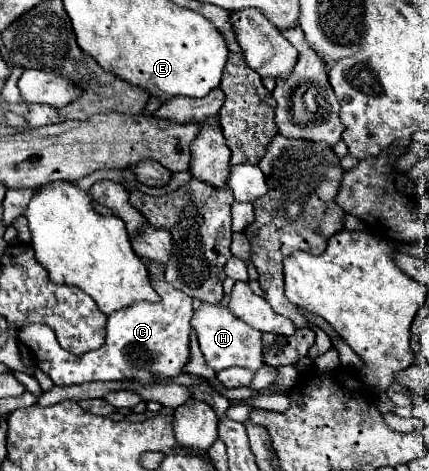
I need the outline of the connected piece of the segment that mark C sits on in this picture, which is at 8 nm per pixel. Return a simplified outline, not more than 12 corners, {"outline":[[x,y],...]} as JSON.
{"outline":[[149,259],[161,301],[111,313],[81,357],[47,325],[19,341],[57,387],[161,383],[191,359],[193,299]]}

